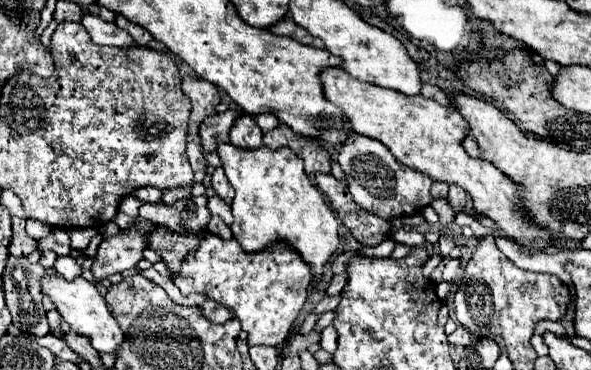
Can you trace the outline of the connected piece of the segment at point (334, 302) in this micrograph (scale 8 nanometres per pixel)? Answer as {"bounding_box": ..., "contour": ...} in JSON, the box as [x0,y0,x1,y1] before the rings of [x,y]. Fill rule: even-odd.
{"bounding_box":[315,294,341,314],"contour":[[[337,294],[337,296],[325,296],[325,298],[317,304],[315,312],[317,312],[317,314],[325,314],[325,312],[329,312],[329,310],[335,310],[335,308],[339,306],[339,296],[341,296],[341,294]]]}

